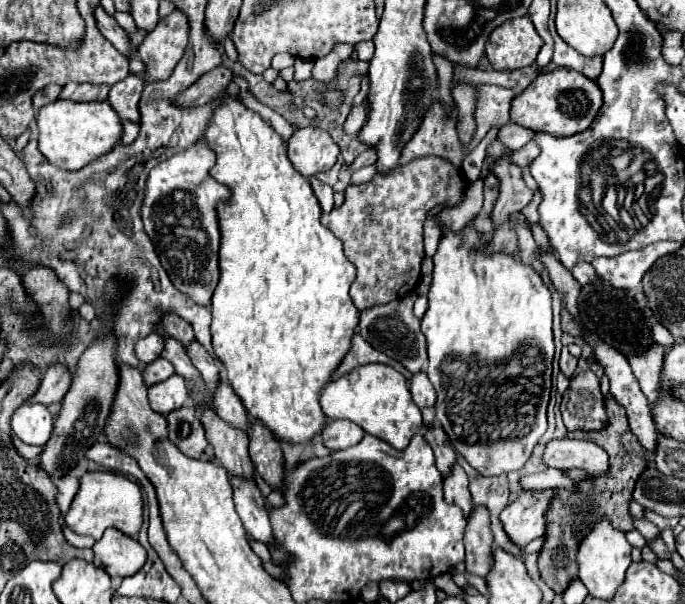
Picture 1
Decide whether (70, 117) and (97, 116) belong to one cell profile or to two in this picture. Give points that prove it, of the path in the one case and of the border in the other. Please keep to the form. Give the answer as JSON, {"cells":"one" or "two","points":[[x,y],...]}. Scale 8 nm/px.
{"cells":"one","points":[[84,115]]}

